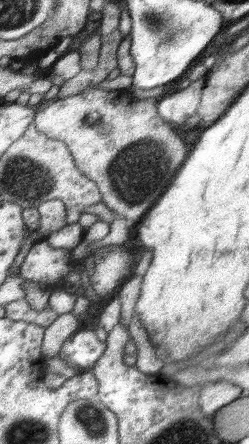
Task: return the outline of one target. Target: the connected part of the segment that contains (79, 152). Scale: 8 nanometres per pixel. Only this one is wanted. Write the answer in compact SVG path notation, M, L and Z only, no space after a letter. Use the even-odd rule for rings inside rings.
M92 84L92 86L84 88L82 92L78 92L76 96L70 96L70 98L64 98L64 100L58 98L54 104L40 110L38 118L36 118L36 126L38 126L40 132L48 134L54 140L60 140L60 142L68 144L68 148L74 152L74 158L76 158L76 164L78 164L80 172L86 174L90 180L94 180L98 184L98 190L102 194L102 204L112 214L122 216L132 224L142 220L142 216L146 216L150 206L156 204L156 200L162 196L162 192L172 182L172 178L182 168L182 162L188 156L188 148L184 146L182 138L176 136L176 132L168 126L168 122L164 122L156 114L156 106L158 106L156 102L158 102L156 98L136 100L132 96L132 92L112 94L112 92L96 88L96 84ZM92 112L98 114L100 128L84 126L84 118ZM102 128L110 128L110 130L106 134L100 134Z

